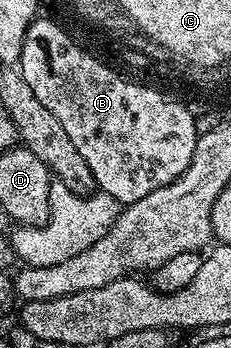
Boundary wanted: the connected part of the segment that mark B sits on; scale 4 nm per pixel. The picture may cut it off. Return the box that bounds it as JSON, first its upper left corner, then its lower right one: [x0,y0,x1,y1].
[18,18,198,206]

